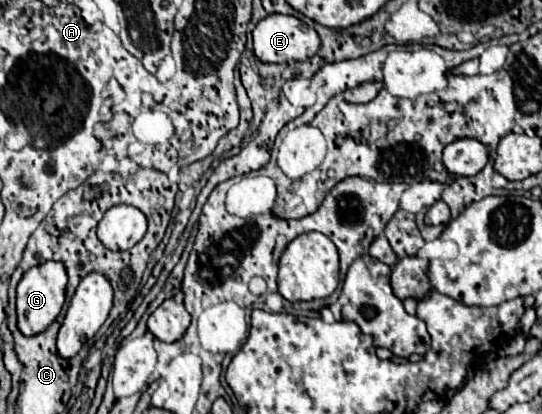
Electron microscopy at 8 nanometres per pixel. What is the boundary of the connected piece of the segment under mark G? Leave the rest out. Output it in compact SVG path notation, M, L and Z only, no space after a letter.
M46 261L24 273L16 289L16 315L18 315L18 329L22 331L22 335L30 337L46 331L46 327L58 317L66 301L66 283L68 283L66 269L58 261Z

